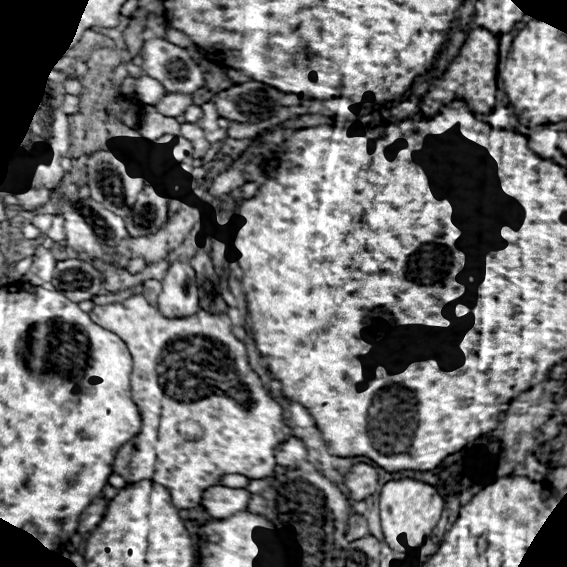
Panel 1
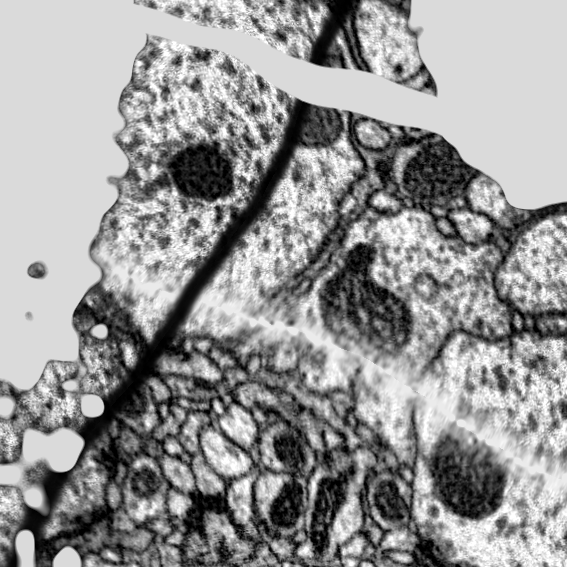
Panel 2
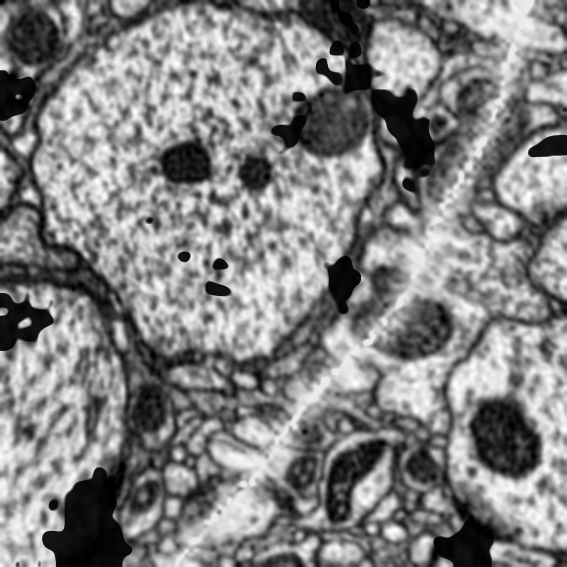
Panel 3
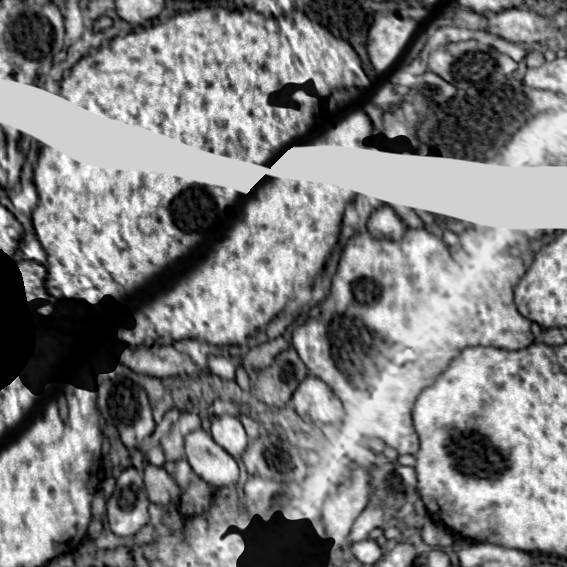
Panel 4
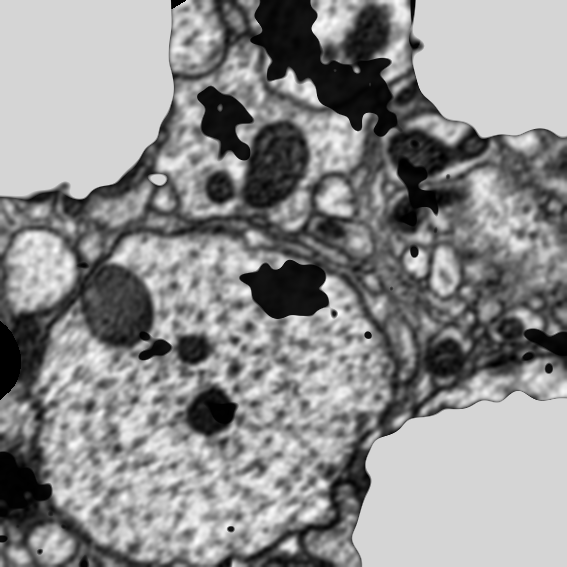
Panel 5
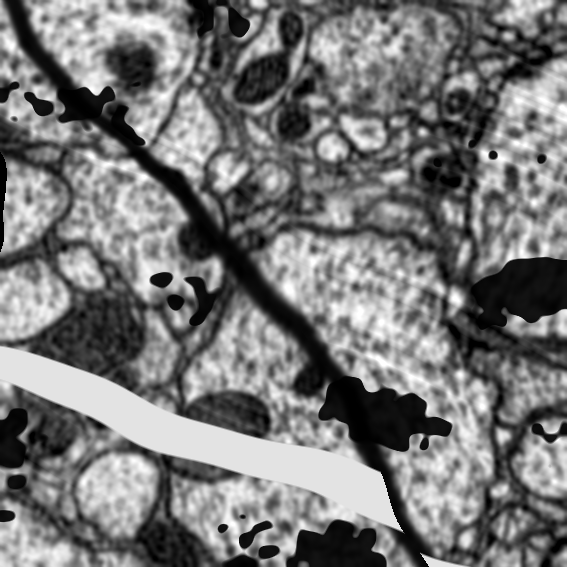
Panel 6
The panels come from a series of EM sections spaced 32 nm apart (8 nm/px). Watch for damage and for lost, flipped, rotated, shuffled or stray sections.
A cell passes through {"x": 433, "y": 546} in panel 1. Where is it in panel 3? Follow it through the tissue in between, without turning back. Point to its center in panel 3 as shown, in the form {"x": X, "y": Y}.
{"x": 425, "y": 25}

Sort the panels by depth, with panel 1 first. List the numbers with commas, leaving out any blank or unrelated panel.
1, 2, 3, 4, 5, 6

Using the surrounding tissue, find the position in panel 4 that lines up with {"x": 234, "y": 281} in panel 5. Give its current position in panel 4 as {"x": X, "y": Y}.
{"x": 270, "y": 248}

